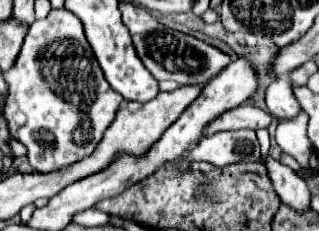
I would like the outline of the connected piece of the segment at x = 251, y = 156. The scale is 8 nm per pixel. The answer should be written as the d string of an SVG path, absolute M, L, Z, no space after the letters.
M252 129L224 131L202 139L186 153L186 159L208 161L214 167L226 167L240 161L260 161L260 143Z

